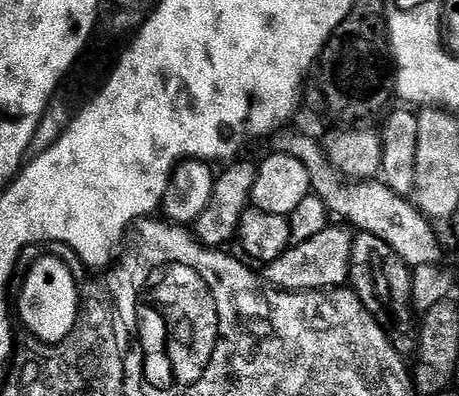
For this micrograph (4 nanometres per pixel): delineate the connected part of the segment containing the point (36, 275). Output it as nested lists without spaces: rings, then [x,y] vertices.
[[[47,256],[35,263],[25,278],[25,289],[17,304],[17,316],[21,324],[45,346],[55,345],[65,339],[77,322],[81,305],[81,292],[68,264],[57,256]]]

